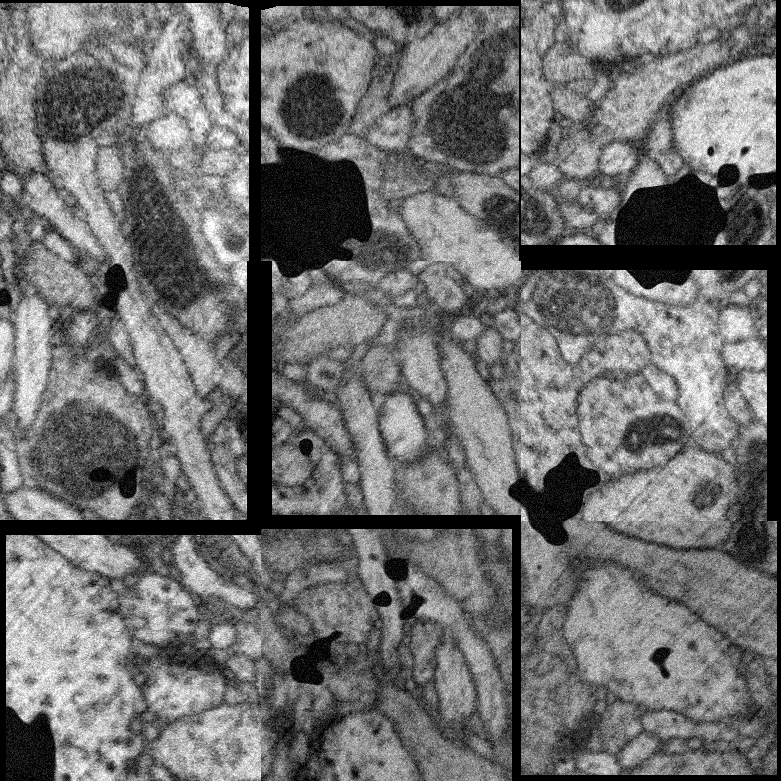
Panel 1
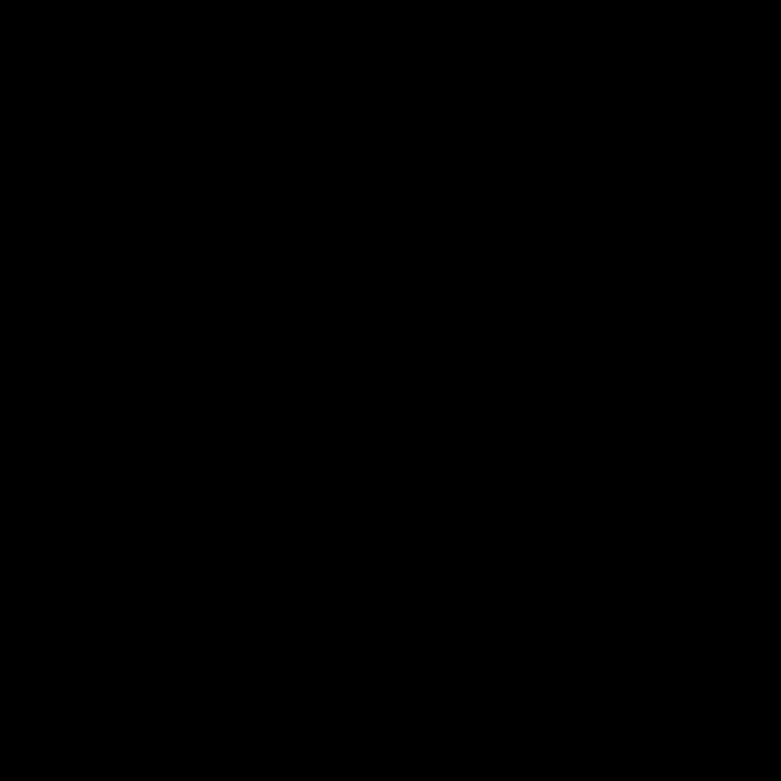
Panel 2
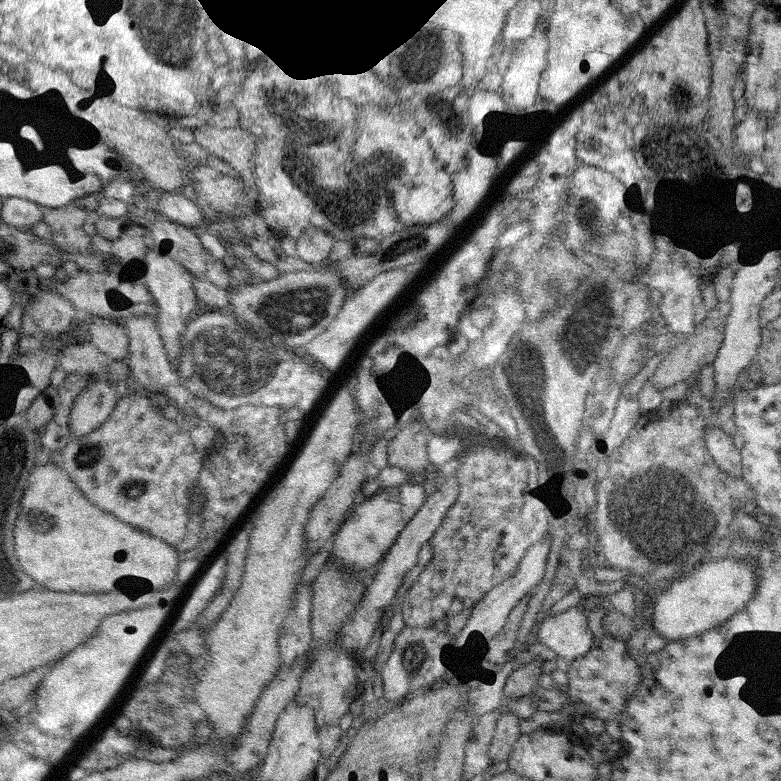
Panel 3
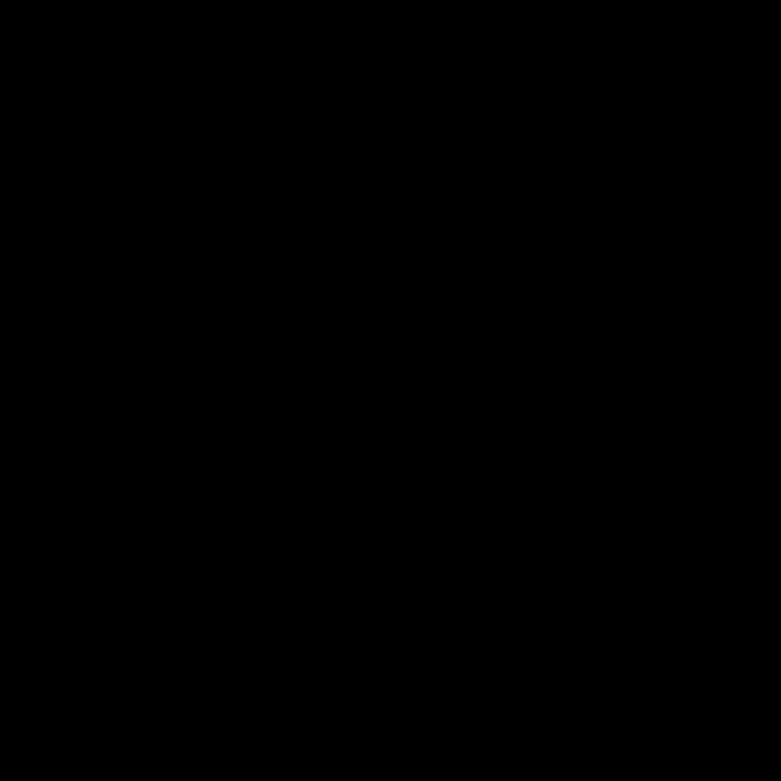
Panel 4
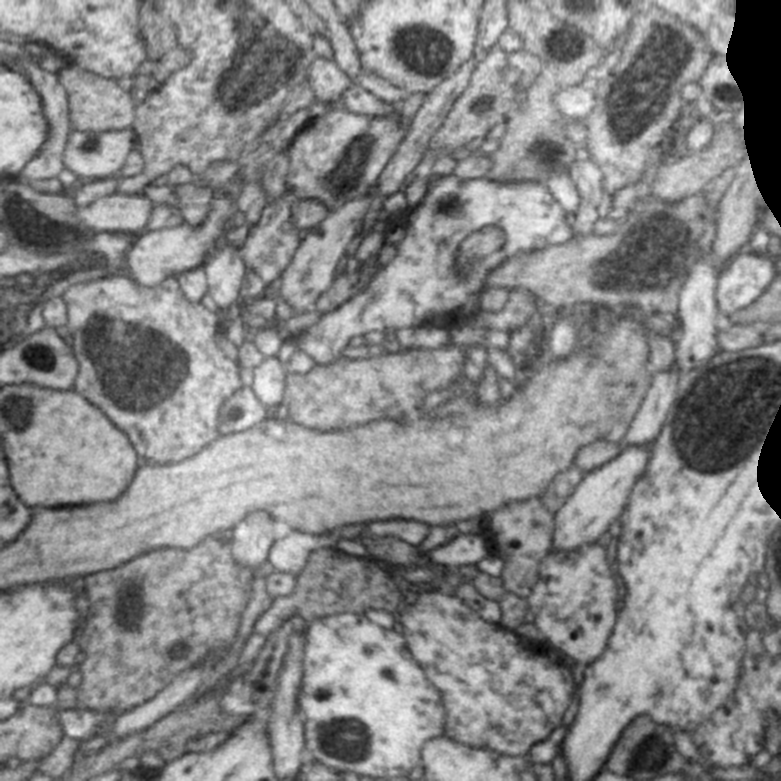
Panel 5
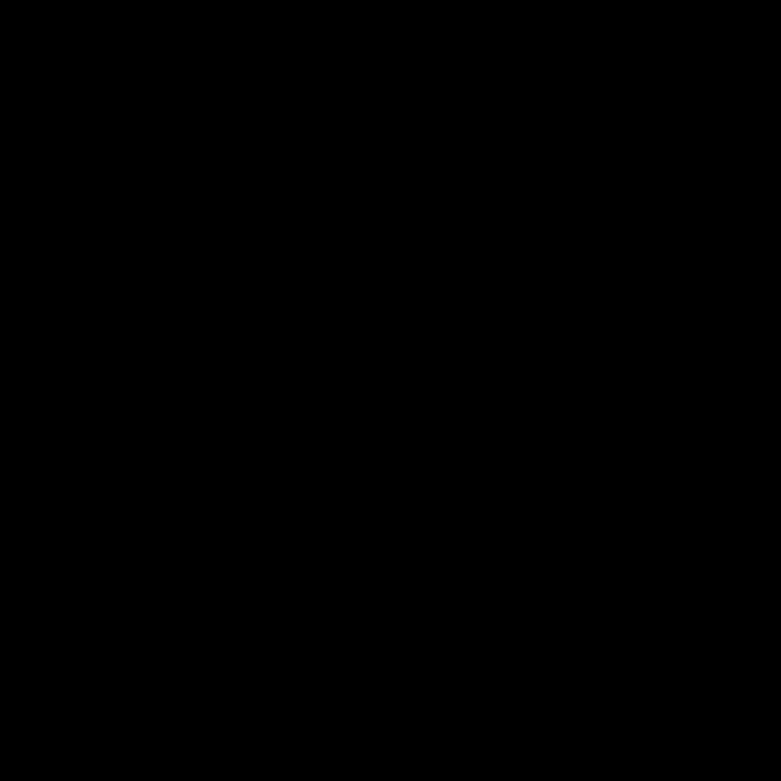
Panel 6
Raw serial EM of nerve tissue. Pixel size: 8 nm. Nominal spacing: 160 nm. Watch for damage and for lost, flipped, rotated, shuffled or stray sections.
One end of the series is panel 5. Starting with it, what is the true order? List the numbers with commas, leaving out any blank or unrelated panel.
5, 1, 3

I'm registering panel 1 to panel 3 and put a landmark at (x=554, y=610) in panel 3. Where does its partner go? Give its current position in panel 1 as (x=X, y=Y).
(x=212, y=566)

